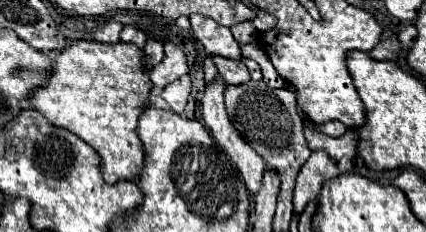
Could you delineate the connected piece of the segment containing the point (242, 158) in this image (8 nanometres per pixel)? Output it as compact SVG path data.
M217 75L207 87L205 87L205 95L201 99L201 113L203 113L203 119L205 119L205 125L209 127L213 139L225 149L225 153L231 157L231 161L237 165L237 169L241 171L243 175L243 181L247 185L247 189L255 195L261 187L261 179L263 179L263 171L265 171L265 161L261 159L261 155L257 155L257 151L253 151L253 147L249 147L243 137L239 135L239 131L233 127L233 123L229 121L229 115L225 111L225 105L223 105L223 91L225 91L227 83L221 79L221 75Z

